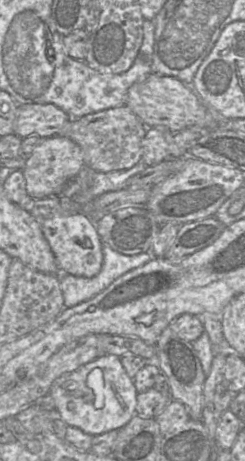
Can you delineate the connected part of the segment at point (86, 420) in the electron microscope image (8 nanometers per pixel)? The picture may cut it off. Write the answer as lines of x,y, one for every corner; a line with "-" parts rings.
105,354
56,379
46,398
68,426
95,436
125,426
136,415
137,394
120,357

